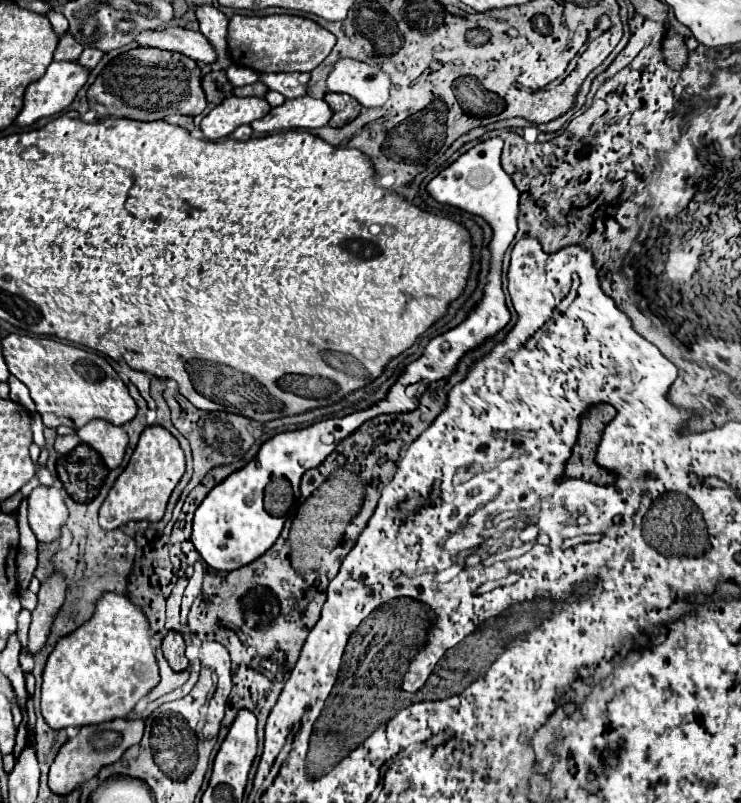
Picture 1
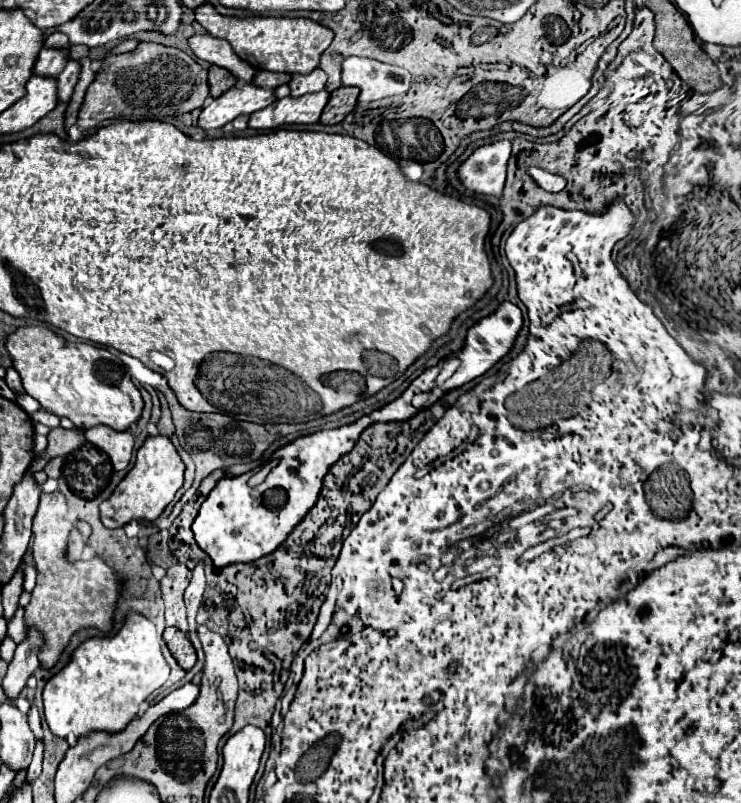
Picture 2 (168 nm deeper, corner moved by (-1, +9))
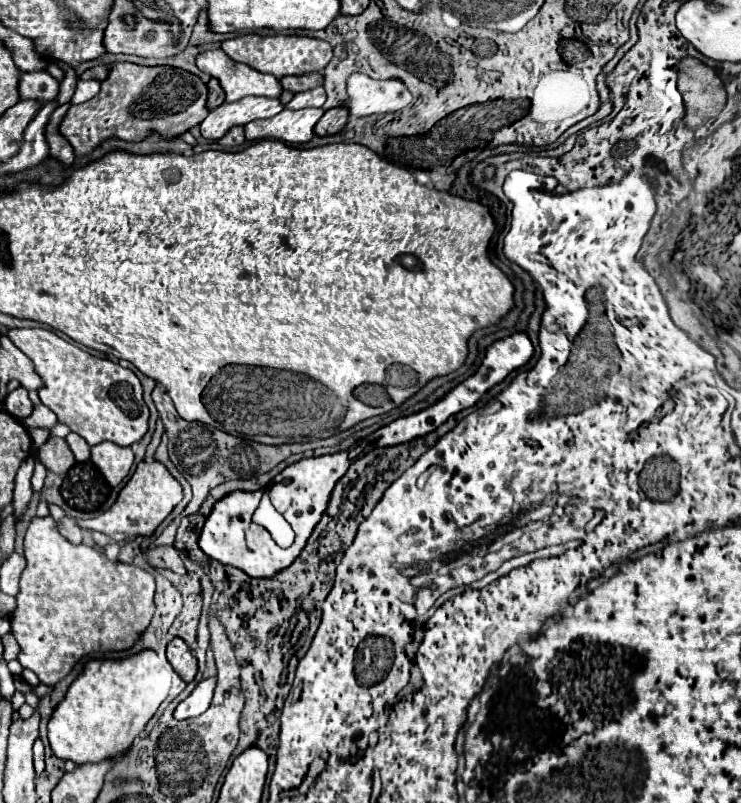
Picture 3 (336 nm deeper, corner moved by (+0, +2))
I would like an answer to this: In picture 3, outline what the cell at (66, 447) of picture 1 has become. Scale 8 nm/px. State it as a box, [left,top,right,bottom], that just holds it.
[36,438,76,474]

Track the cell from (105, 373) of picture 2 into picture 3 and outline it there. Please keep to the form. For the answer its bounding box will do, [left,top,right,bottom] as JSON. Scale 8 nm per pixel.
[8,328,148,446]

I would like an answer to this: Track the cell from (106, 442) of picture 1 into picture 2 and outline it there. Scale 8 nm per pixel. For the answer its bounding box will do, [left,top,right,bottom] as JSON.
[85,425,133,471]

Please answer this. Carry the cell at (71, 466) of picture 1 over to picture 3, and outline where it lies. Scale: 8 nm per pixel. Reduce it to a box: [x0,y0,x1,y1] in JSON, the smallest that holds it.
[60,462,110,514]

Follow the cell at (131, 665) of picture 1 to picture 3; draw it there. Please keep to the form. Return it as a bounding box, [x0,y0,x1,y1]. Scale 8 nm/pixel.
[48,648,170,764]

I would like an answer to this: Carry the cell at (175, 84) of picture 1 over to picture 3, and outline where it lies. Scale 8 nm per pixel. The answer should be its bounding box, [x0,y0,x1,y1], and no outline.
[60,62,208,156]

